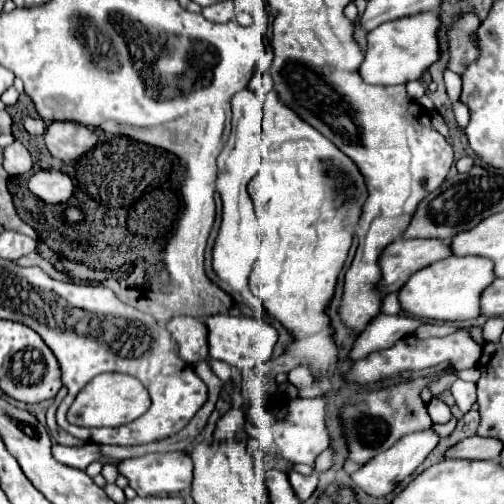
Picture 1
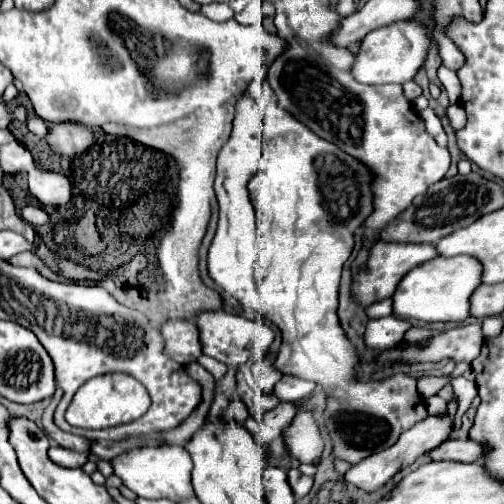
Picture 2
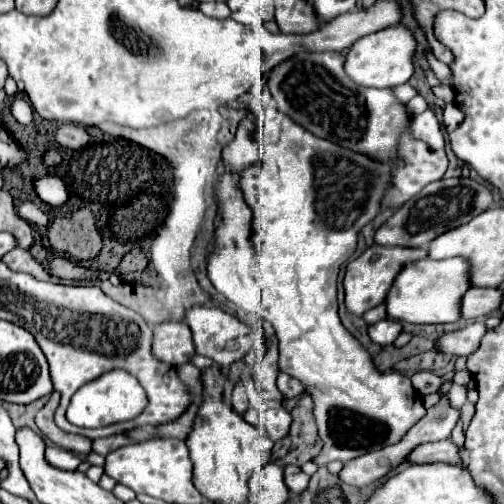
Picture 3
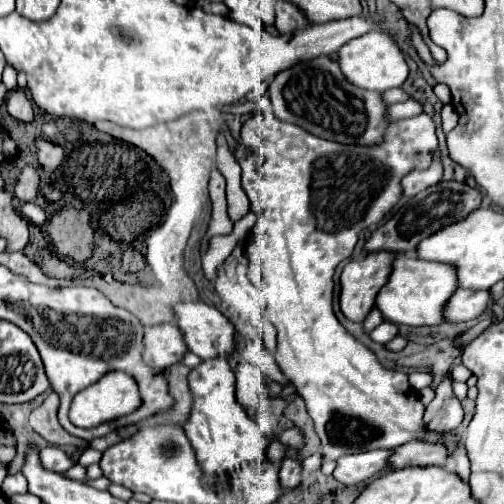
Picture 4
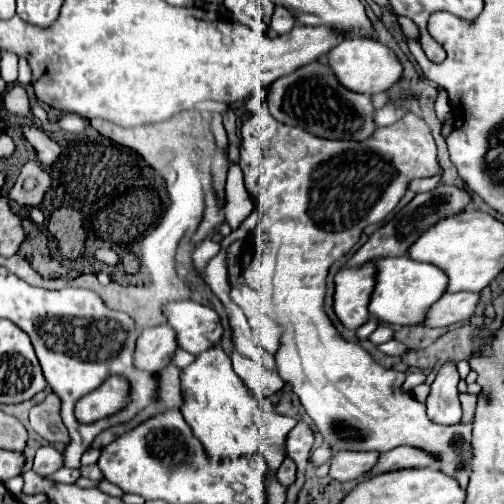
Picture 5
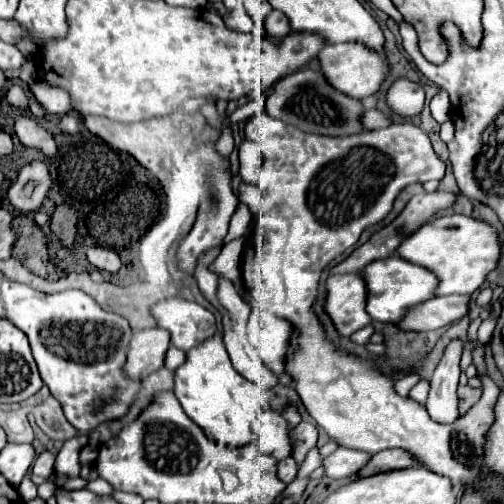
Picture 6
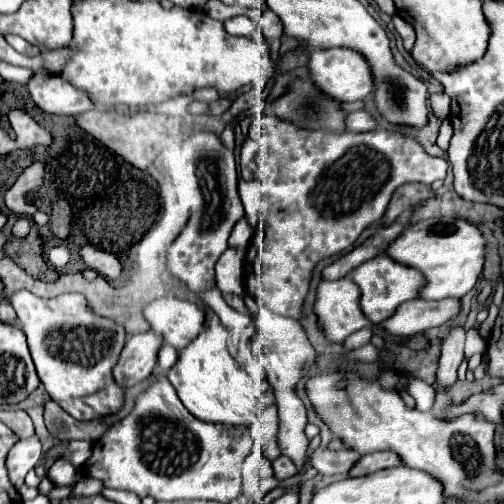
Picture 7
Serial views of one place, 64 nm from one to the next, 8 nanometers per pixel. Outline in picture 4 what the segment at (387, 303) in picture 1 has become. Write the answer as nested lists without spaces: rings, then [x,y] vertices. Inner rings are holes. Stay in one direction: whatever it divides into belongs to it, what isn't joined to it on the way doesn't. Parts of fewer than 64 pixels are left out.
[[[374,308],[374,310],[366,316],[366,320],[364,320],[364,332],[366,332],[366,334],[370,334],[378,324],[382,324],[382,320],[384,320],[384,318],[382,318],[382,314]]]

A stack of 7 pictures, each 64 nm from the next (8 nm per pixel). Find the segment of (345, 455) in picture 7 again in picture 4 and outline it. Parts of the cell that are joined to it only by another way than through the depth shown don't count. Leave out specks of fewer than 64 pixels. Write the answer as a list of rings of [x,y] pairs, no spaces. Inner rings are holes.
[[[370,450],[370,452],[340,456],[340,460],[336,460],[334,478],[346,486],[360,484],[382,472],[388,464],[390,454],[392,454],[390,450]]]

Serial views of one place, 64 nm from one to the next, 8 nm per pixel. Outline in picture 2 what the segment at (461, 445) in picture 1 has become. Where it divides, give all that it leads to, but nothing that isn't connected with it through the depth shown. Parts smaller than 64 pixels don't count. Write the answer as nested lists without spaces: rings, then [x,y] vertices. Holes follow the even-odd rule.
[[[446,440],[438,444],[436,448],[428,450],[426,456],[436,462],[436,460],[452,460],[452,462],[478,462],[482,460],[484,446],[472,442],[472,440]]]

